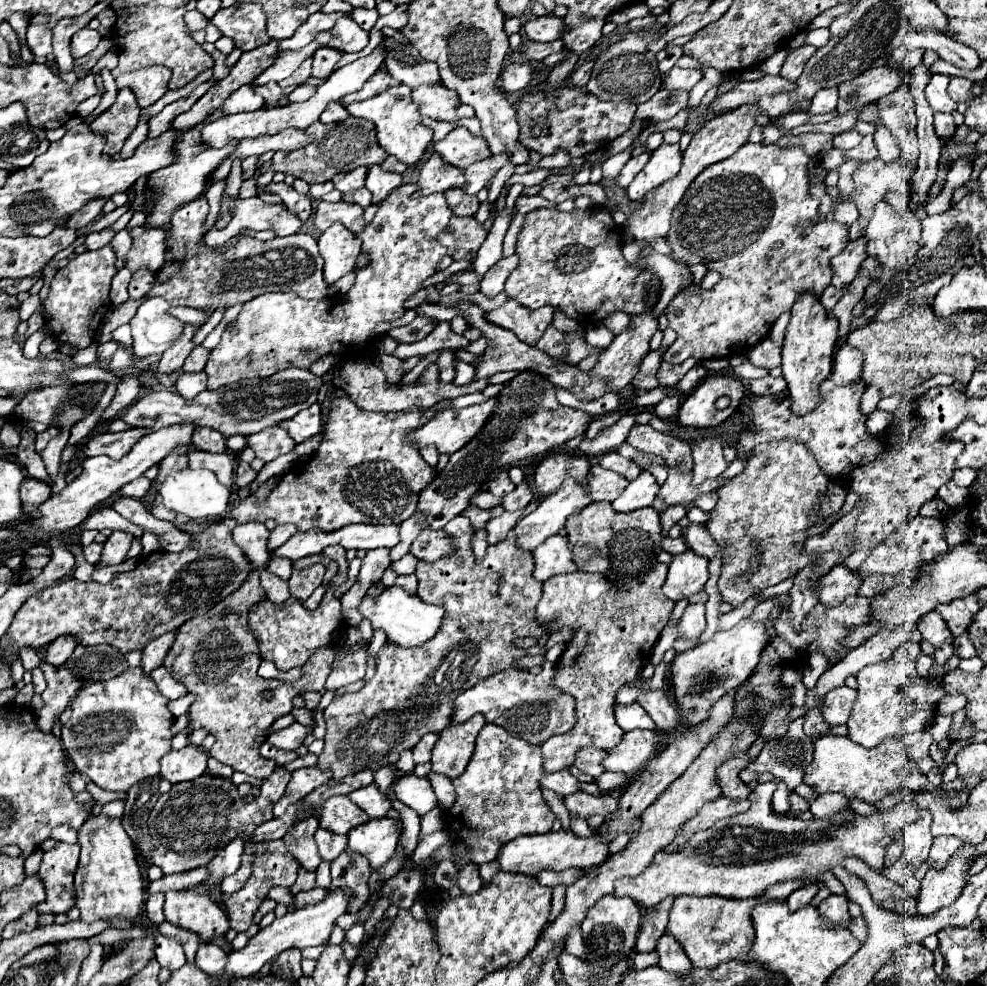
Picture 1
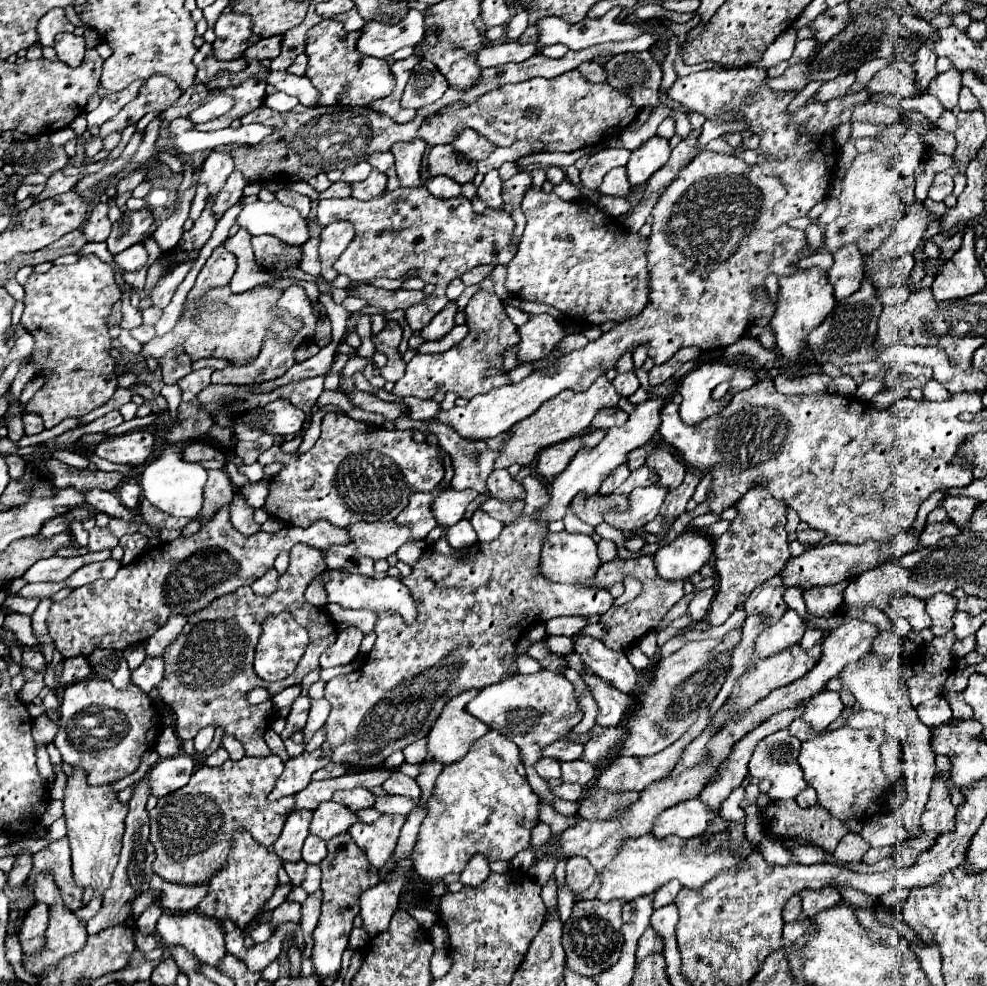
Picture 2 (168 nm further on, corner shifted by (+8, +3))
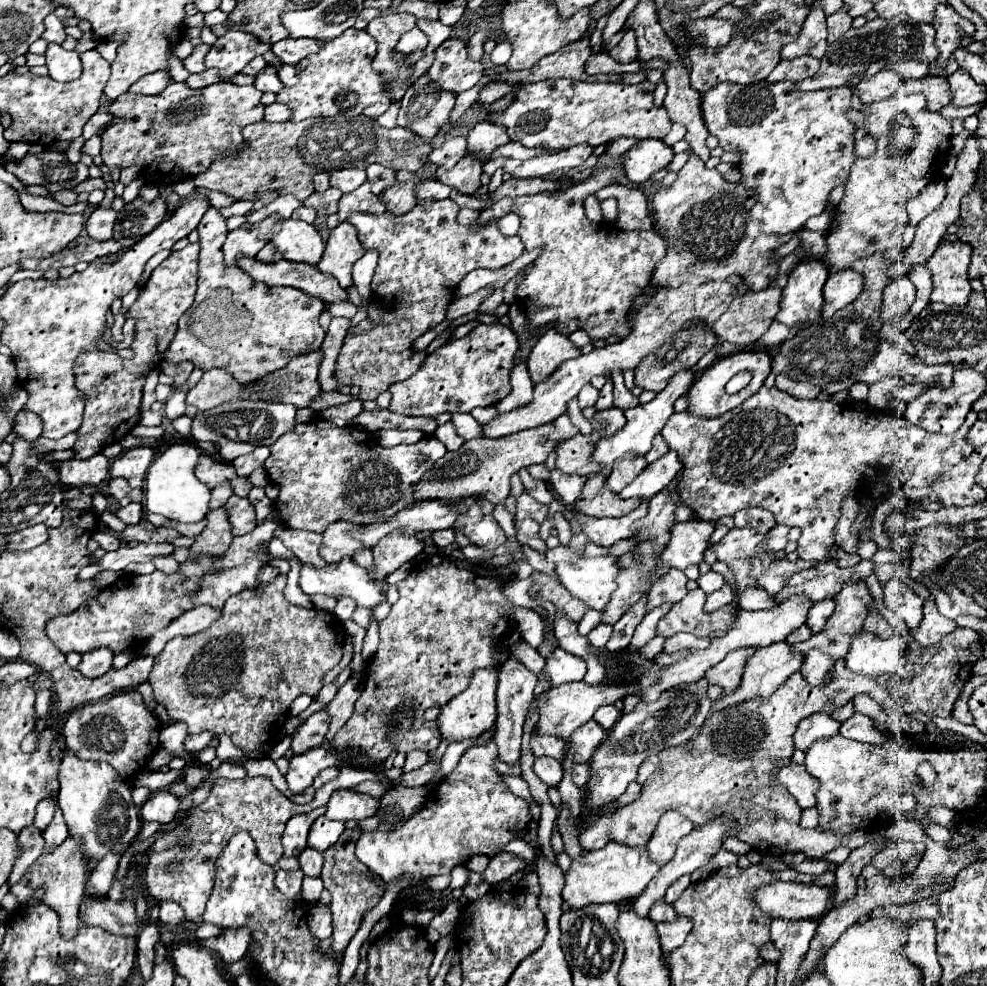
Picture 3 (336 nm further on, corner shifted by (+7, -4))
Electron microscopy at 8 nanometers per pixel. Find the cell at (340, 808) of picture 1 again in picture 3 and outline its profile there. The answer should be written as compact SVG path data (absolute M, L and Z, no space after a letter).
M319 816L317 822L311 826L309 846L315 848L315 850L325 852L329 846L333 846L339 840L343 830L345 830L343 822L333 822L333 820L325 818L325 816Z

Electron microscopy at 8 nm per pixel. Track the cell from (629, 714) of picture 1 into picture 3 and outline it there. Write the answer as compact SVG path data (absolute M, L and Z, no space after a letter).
M609 704L609 706L601 706L601 708L595 712L593 720L599 722L599 724L603 726L603 730L611 730L619 716L621 716L621 712L619 712L613 704Z

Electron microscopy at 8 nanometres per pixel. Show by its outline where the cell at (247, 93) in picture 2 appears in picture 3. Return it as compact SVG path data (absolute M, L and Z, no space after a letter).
M171 82L155 96L125 92L109 106L109 113L121 116L122 120L101 134L101 158L109 168L137 164L143 168L141 176L157 186L193 178L207 170L213 160L241 150L241 130L247 124L263 120L261 96L263 92L255 86L237 86L231 82L211 84L201 90L193 90L183 82Z

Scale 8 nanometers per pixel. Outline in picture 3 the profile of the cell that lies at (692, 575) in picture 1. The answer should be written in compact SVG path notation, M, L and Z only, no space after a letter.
M689 520L683 524L675 524L671 530L671 540L661 552L661 560L671 568L679 570L685 570L693 564L701 564L713 530L715 522L705 520Z

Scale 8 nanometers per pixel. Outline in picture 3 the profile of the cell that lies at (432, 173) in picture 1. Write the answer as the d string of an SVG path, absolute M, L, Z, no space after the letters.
M463 156L453 168L439 166L435 178L461 194L473 194L481 186L479 168L483 168L483 164L475 156Z

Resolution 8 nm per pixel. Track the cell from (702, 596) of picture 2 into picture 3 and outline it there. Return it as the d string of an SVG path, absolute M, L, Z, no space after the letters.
M725 584L721 590L717 590L717 592L707 596L707 602L705 602L703 608L707 612L715 612L715 610L719 610L719 608L731 604L731 602L733 602L733 588L729 584Z

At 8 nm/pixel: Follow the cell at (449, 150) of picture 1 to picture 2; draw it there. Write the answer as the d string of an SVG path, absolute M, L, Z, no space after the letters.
M474 129L462 131L452 145L456 147L458 153L462 153L464 157L468 157L468 159L472 159L472 161L486 159L486 157L496 149L494 143L490 143L486 137L482 137L482 135L476 133Z

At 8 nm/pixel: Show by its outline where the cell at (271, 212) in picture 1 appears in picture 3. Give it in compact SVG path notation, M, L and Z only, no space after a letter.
M273 216L263 218L259 222L259 238L271 242L283 254L285 260L307 262L307 264L319 262L325 250L325 244L313 224L285 218L281 222L281 230L273 232L275 224L277 224L277 218Z

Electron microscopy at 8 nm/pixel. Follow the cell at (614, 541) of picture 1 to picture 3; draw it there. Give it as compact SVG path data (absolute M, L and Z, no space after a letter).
M595 474L583 486L579 498L575 500L575 510L591 517L621 517L628 514L639 504L639 500L623 500L611 490L607 490L605 478Z

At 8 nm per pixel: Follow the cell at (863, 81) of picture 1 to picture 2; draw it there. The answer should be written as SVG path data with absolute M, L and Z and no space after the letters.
M900 59L892 65L888 65L886 69L882 69L880 73L876 73L870 83L866 85L870 93L892 93L898 99L906 99L906 97L916 97L918 95L918 87L916 87L916 69L912 63Z

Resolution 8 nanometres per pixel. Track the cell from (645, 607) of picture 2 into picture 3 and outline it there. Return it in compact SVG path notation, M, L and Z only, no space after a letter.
M669 570L651 588L647 596L647 612L661 604L677 604L687 594L687 576L681 570Z

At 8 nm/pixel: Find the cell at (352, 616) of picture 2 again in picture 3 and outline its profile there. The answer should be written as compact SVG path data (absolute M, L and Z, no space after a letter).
M357 608L357 610L353 612L351 620L357 622L359 626L363 626L363 628L369 628L369 624L371 624L371 620L373 620L373 614L371 614L371 610L367 610L367 608Z

